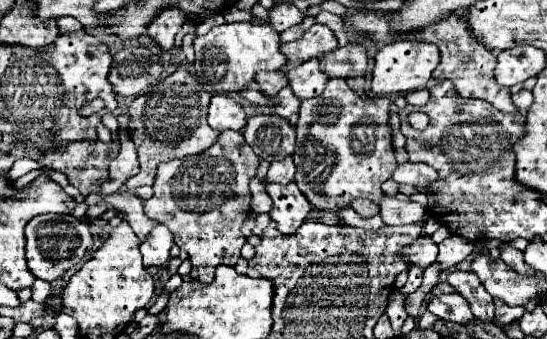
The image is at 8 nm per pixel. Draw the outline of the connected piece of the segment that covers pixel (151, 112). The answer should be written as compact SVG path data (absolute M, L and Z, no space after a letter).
M178 68L174 74L168 76L166 86L162 86L156 92L146 92L142 96L136 96L132 100L128 110L130 114L128 134L136 144L140 172L124 182L128 190L134 190L142 184L152 184L156 176L156 166L160 162L204 152L216 142L218 132L214 132L206 122L206 114L208 114L206 110L210 98L212 94L206 92L190 72Z

